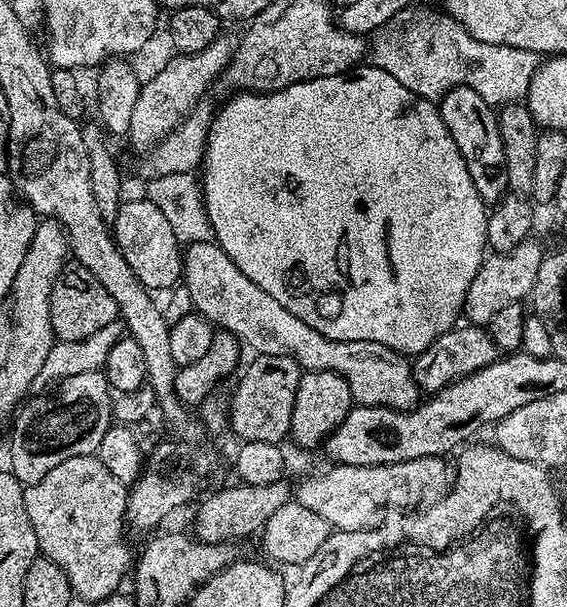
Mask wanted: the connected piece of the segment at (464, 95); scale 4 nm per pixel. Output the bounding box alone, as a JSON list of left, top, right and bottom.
[437,86,508,206]

